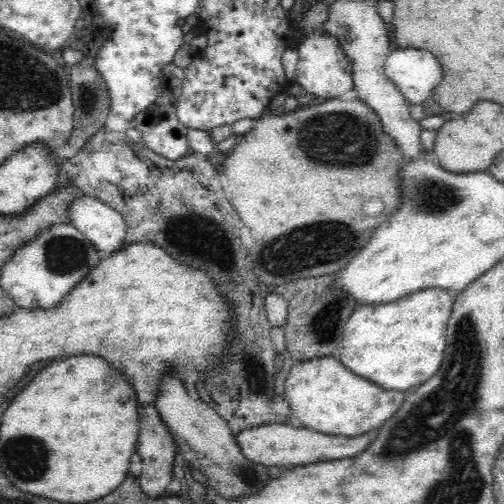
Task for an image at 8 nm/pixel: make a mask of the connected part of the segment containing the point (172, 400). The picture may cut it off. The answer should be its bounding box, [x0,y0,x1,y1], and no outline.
[155,371,268,500]

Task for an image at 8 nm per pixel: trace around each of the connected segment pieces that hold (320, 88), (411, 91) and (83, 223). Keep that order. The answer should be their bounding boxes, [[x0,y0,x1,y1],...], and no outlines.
[[295,30,353,100],[384,48,442,104],[67,195,126,255]]

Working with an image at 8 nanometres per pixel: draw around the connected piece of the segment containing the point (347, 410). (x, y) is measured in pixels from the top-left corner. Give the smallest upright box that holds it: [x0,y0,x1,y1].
[284,356,404,437]

